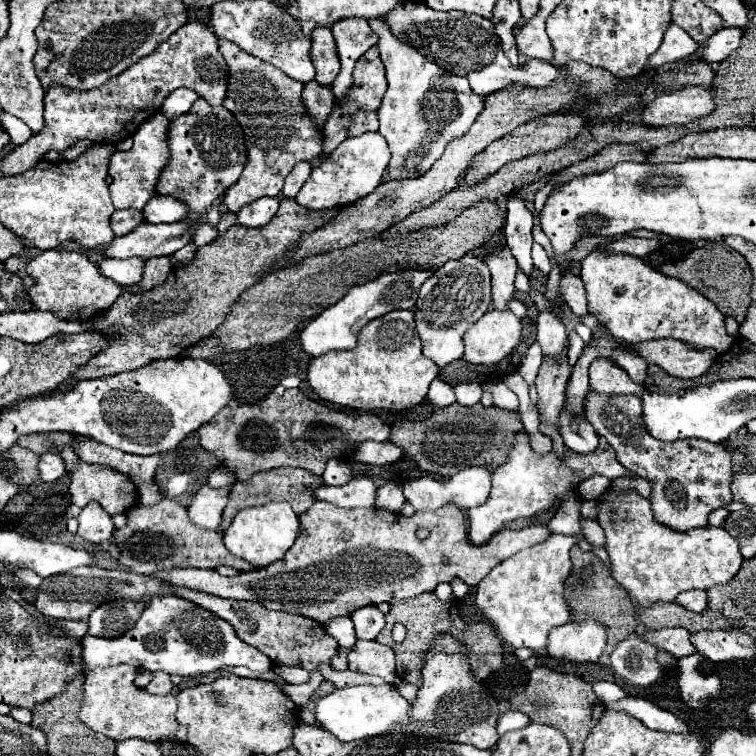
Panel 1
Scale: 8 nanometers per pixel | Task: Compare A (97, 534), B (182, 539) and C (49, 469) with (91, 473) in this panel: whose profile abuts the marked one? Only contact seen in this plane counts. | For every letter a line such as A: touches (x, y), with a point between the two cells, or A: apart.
A: touches (100, 505)
B: touches (131, 507)
C: touches (64, 462)

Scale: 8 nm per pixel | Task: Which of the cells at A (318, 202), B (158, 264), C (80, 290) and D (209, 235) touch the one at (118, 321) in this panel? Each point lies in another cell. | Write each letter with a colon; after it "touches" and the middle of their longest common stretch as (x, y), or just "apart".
A: touches (313, 209)
B: touches (150, 288)
C: touches (113, 303)
D: touches (210, 242)

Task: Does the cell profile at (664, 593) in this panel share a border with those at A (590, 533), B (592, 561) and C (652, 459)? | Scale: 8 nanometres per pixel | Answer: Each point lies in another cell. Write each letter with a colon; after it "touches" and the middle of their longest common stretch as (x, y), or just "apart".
A: touches (603, 532)
B: touches (620, 584)
C: touches (670, 526)

